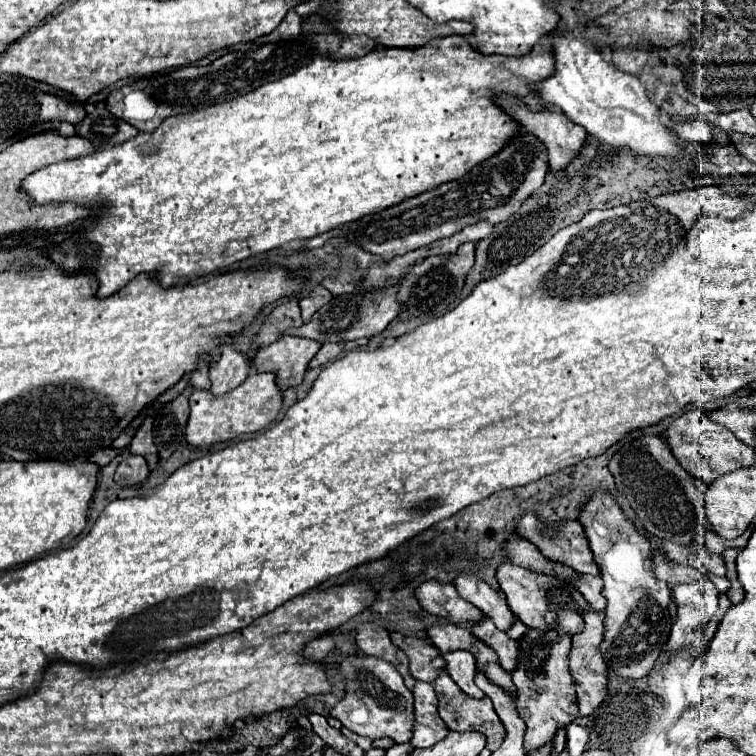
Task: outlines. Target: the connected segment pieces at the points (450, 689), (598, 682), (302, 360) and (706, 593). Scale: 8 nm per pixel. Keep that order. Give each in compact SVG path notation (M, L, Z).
M445 669L439 671L439 677L435 679L433 687L437 693L437 701L439 701L439 715L449 729L453 729L453 731L481 731L487 737L487 749L489 751L495 751L501 747L501 743L505 739L505 727L499 721L489 697L475 699L475 697L469 697L467 693L461 693L457 683L453 683L453 679L447 675Z
M589 607L585 613L581 613L583 617L583 631L573 635L573 647L569 653L569 667L571 667L571 675L573 681L577 685L577 705L579 705L579 713L581 715L589 715L593 713L593 709L597 709L601 705L601 701L607 695L607 671L609 667L605 665L605 659L601 657L601 637L605 635L605 625L603 625L603 613L595 611L593 607Z
M285 335L279 341L263 347L253 357L253 367L257 371L271 371L277 377L277 385L297 387L303 383L309 361L321 349L321 343L309 341L305 337Z
M709 575L691 583L677 583L673 587L673 599L677 603L677 619L671 627L667 641L669 649L681 649L693 645L701 635L713 613L717 611L719 591L711 583Z

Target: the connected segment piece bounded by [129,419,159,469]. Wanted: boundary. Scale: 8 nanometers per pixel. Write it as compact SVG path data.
M145 419L143 425L137 429L131 445L129 445L129 451L133 455L143 455L149 463L151 469L155 469L159 457L157 457L157 447L153 443L153 435L151 435L151 419Z

